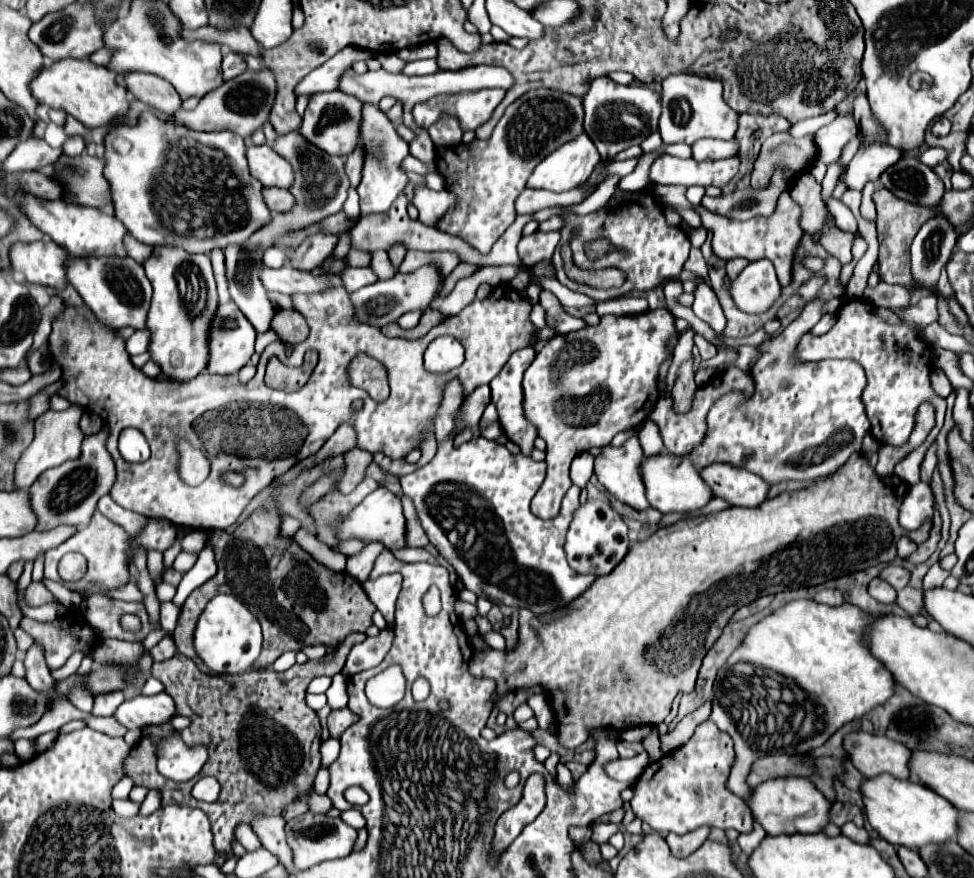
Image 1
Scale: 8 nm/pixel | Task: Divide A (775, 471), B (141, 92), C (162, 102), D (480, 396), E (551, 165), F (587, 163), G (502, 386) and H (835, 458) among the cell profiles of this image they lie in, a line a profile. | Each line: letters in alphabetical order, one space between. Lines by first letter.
A H
B C
D
E F
G

